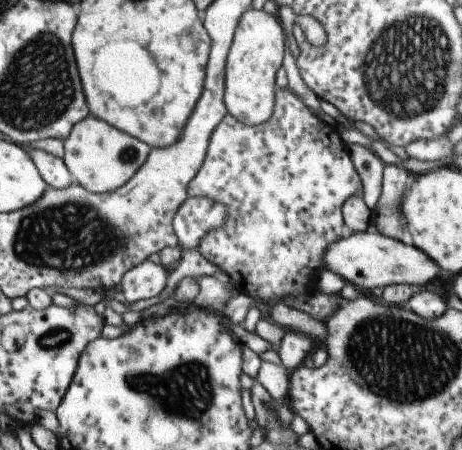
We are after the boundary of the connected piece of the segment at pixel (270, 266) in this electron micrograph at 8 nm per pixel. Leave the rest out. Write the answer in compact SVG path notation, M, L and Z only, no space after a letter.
M288 87L276 88L274 97L274 107L272 107L272 115L268 117L268 121L264 123L250 125L236 121L232 115L226 113L220 120L220 123L212 129L210 137L208 137L208 145L206 145L206 153L202 159L202 165L196 172L196 175L188 181L186 185L187 197L206 197L210 201L214 201L226 207L227 220L224 221L220 229L212 229L208 231L200 241L196 249L200 255L221 269L231 279L230 283L233 285L238 293L243 293L252 297L252 299L264 303L264 305L274 305L275 303L282 303L282 297L296 297L300 293L314 293L317 285L317 273L324 269L324 251L328 249L328 245L332 241L344 239L349 235L347 229L344 227L342 221L341 207L344 201L352 195L362 195L362 185L360 184L360 177L356 173L348 149L342 145L343 138L340 137L339 131L335 125L319 121L313 113L302 103L302 100L292 92Z

